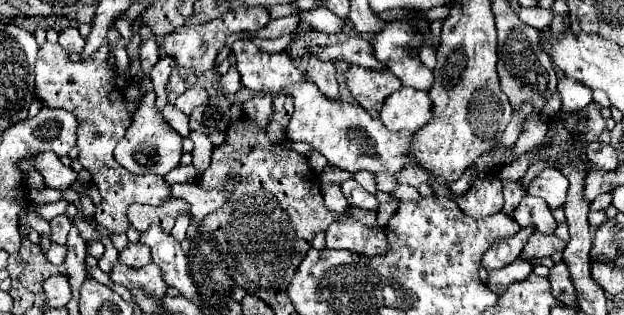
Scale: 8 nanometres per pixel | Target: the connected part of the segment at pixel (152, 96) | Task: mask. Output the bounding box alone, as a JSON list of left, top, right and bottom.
[114,74,182,176]

